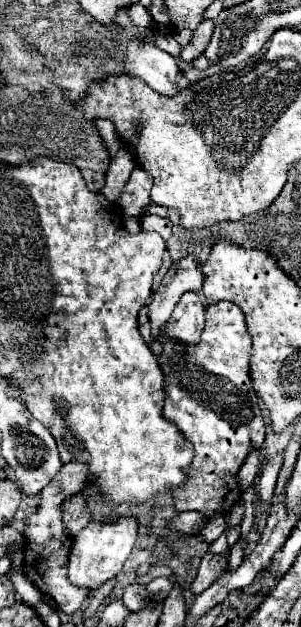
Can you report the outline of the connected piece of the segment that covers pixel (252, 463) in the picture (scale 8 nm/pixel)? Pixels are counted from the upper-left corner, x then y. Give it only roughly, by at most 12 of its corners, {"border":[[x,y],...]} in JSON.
{"border":[[253,447],[237,473],[239,489],[251,487],[261,465],[261,449]]}

